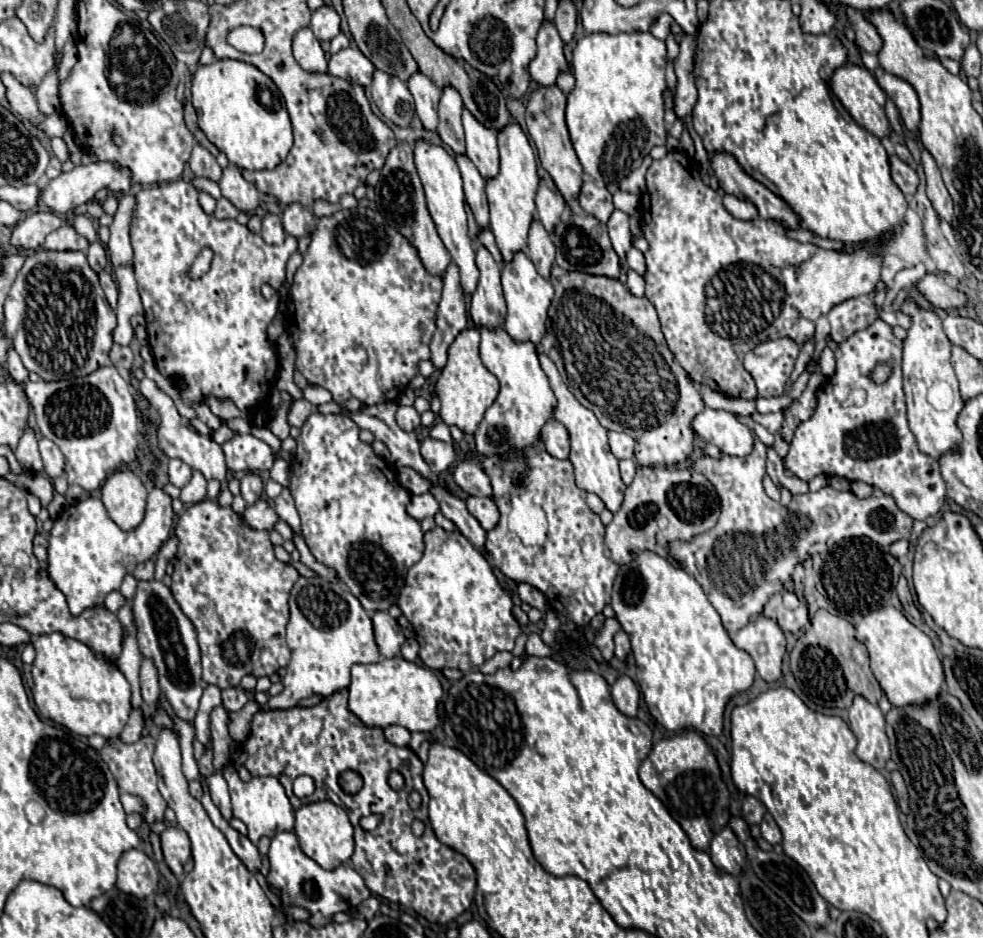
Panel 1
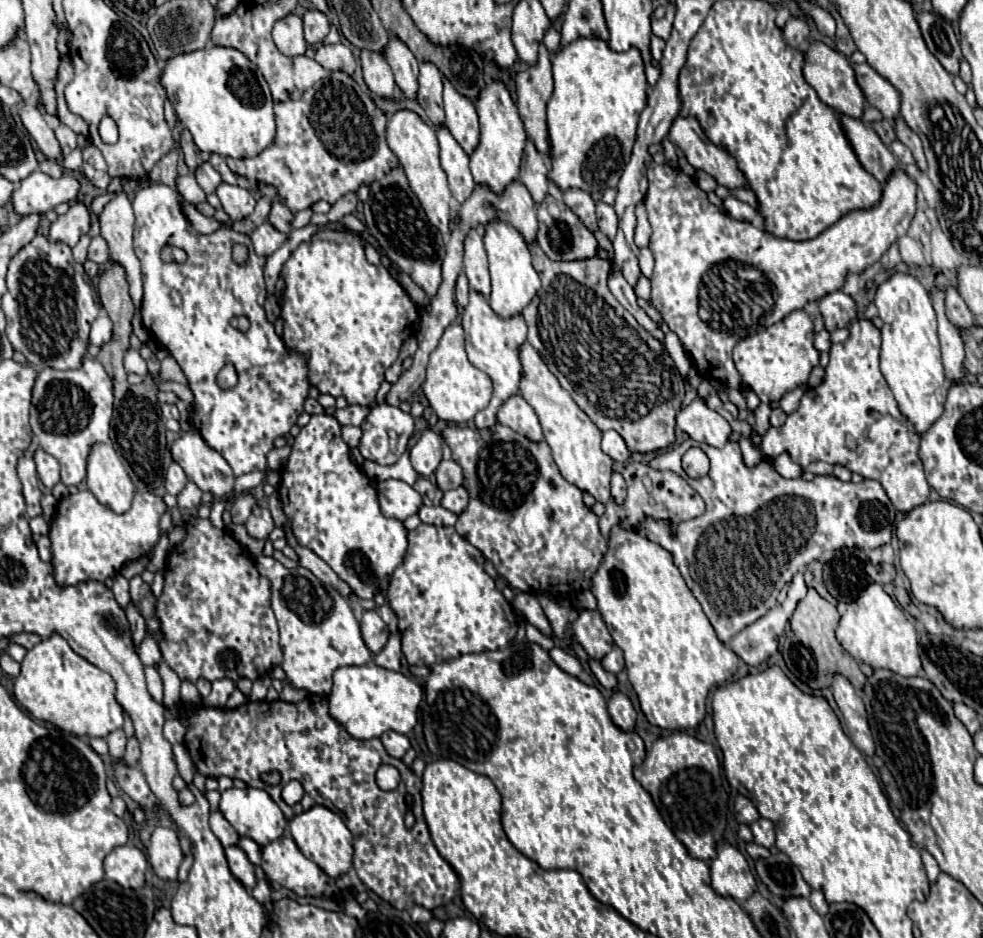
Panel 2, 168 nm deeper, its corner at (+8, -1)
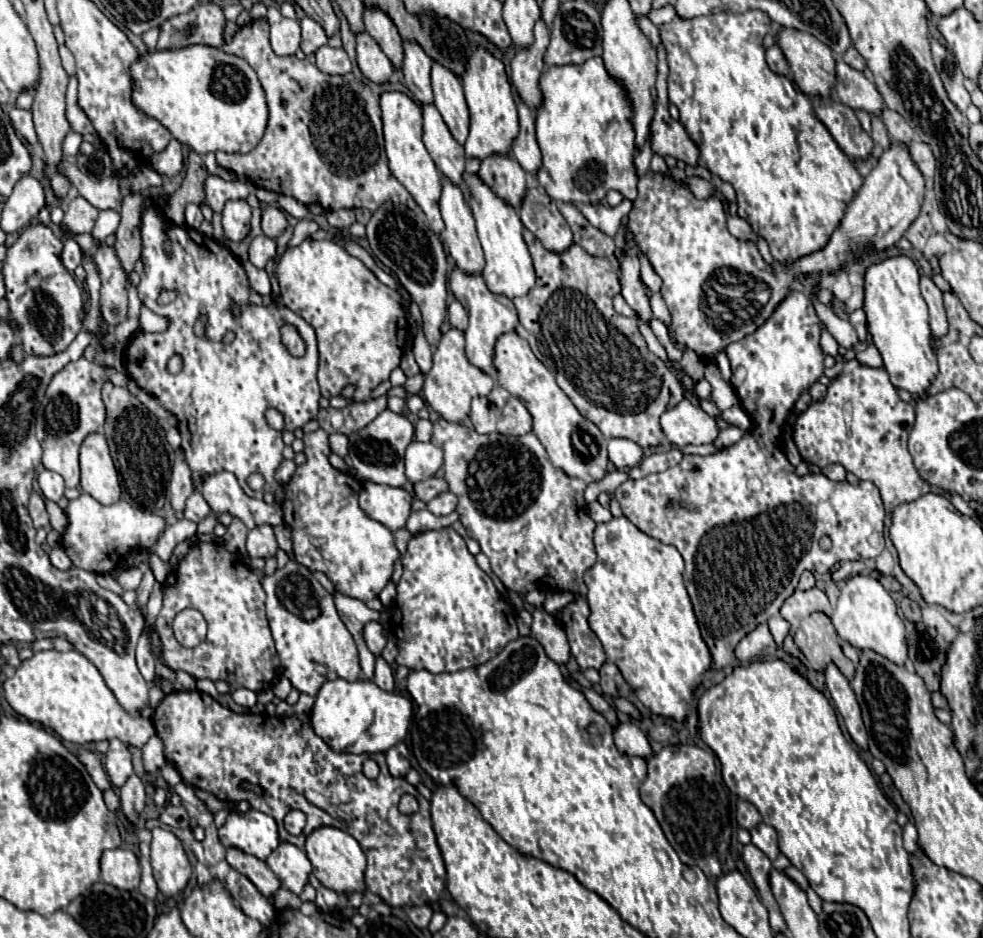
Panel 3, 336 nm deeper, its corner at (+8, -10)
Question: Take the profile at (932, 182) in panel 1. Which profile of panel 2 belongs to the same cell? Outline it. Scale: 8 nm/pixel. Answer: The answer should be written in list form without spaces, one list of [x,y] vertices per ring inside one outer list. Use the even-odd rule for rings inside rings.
[[[897,118],[897,138],[913,152],[913,158],[915,158],[915,164],[921,172],[927,172],[927,160],[925,160],[925,154],[923,154],[923,146],[921,146],[921,140],[919,136],[903,122],[903,118]]]

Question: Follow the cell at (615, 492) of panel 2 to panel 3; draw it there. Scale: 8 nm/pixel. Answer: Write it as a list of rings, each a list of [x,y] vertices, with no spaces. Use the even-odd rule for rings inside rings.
[[[625,517],[611,519],[609,523],[595,527],[595,549],[597,561],[585,573],[591,631],[601,641],[607,659],[619,667],[621,675],[647,709],[655,715],[685,721],[693,687],[711,669],[711,653],[701,639],[693,607],[683,585],[683,557],[673,545],[665,545],[659,539],[645,535]]]

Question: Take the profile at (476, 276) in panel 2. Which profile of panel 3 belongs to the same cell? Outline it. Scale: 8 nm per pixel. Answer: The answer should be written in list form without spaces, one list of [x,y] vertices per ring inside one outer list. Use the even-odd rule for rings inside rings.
[[[441,177],[441,199],[439,199],[441,215],[445,221],[445,229],[441,231],[441,241],[449,247],[451,257],[457,267],[465,273],[481,273],[485,259],[475,231],[473,213],[459,189],[459,185],[449,183],[449,179]]]

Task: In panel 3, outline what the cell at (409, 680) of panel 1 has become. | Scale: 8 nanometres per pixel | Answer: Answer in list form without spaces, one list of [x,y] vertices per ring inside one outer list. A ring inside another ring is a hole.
[[[335,679],[335,681],[327,681],[321,685],[317,697],[315,697],[315,705],[309,711],[309,721],[313,723],[313,731],[325,739],[325,743],[329,743],[329,747],[333,747],[333,751],[341,751],[341,753],[385,753],[389,751],[389,747],[401,743],[407,735],[409,723],[411,723],[411,715],[413,715],[413,705],[407,697],[397,695],[397,693],[387,693],[383,689],[379,689],[373,681],[343,681],[343,679]]]

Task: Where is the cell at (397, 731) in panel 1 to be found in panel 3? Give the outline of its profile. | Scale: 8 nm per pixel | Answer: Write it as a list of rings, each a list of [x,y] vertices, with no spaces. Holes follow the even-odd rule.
[[[397,743],[393,745],[387,753],[387,765],[389,765],[389,773],[393,777],[405,777],[407,771],[411,769],[411,763],[409,763],[409,757],[407,757],[407,747],[403,743]]]

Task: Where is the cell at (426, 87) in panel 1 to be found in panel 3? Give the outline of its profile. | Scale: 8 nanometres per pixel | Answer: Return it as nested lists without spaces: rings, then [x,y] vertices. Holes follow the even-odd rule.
[[[363,7],[365,31],[381,45],[385,55],[395,67],[401,67],[403,61],[403,43],[395,23],[379,7]]]

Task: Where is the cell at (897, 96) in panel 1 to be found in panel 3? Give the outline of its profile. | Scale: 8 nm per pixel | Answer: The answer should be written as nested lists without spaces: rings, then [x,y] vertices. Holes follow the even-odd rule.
[[[837,57],[837,83],[833,85],[833,93],[841,99],[841,103],[849,105],[851,109],[863,109],[881,115],[883,99],[877,91],[877,87],[857,69],[849,67],[845,61],[839,61]]]

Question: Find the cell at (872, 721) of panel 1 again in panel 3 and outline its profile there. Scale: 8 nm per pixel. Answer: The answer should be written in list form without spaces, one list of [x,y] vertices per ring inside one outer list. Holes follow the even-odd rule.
[[[829,663],[829,667],[825,667],[825,679],[827,679],[829,693],[835,701],[835,707],[843,715],[843,721],[845,721],[845,727],[847,727],[851,739],[859,747],[867,749],[867,731],[865,731],[863,719],[861,719],[859,703],[855,699],[855,693],[851,689],[849,681],[845,679],[845,675],[841,675],[841,671],[837,669],[835,663]]]

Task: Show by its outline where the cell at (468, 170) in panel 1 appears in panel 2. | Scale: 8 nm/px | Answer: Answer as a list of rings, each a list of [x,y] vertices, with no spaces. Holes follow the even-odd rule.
[[[445,126],[437,128],[437,138],[441,148],[441,166],[447,172],[451,194],[457,202],[465,202],[475,188],[473,176],[469,174],[469,156],[463,152],[463,148]]]

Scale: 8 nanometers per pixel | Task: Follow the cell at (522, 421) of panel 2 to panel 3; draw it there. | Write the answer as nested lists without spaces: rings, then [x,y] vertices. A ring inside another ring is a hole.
[[[495,385],[489,395],[473,399],[469,417],[473,427],[485,435],[525,435],[531,431],[533,423],[525,405],[499,385]]]

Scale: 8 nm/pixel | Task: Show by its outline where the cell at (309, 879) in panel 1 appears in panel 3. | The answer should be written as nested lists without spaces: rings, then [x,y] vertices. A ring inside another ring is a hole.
[[[279,843],[277,851],[273,851],[267,857],[267,865],[275,871],[275,875],[281,879],[283,887],[289,889],[291,893],[299,895],[303,887],[307,885],[309,873],[311,873],[311,863],[307,855],[297,849],[291,843]]]

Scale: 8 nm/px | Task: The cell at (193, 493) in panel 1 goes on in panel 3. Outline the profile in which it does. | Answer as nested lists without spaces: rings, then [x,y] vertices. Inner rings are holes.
[[[193,491],[193,495],[187,499],[187,507],[185,507],[185,519],[191,519],[191,521],[201,521],[205,519],[207,515],[211,513],[207,501],[203,499],[203,495],[199,491]]]

